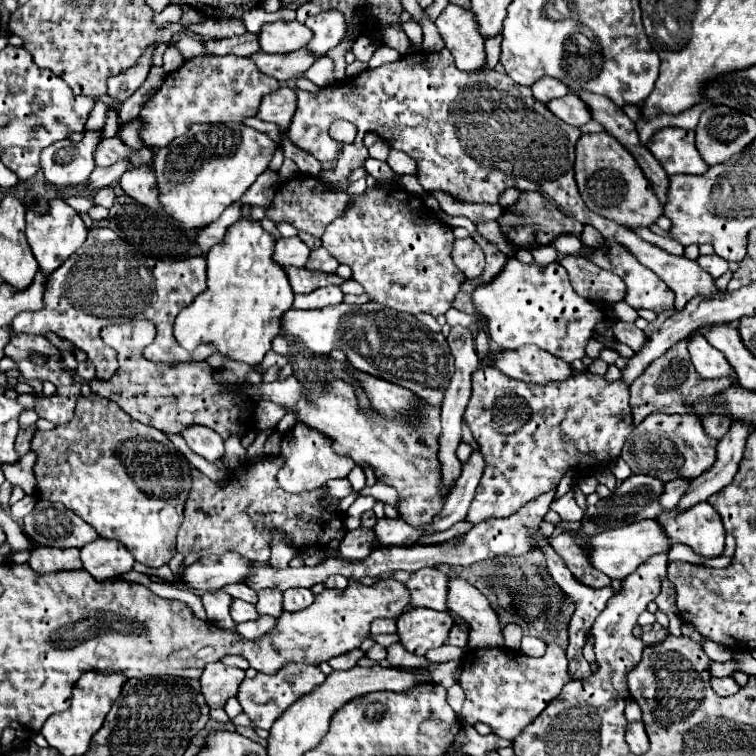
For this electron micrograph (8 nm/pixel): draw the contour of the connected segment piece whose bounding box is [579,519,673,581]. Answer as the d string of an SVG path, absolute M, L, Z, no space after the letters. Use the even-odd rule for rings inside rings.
M647 519L647 521L637 521L619 529L609 529L599 533L599 537L593 537L591 541L579 541L579 545L589 545L591 547L591 563L601 569L605 575L609 575L611 579L623 579L631 573L635 573L635 569L647 561L649 557L657 555L657 553L667 553L671 549L671 537L665 533L665 529L655 521L655 519Z

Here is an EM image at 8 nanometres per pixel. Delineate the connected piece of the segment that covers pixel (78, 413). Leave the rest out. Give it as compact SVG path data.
M91 395L91 397L81 397L79 399L79 405L75 409L75 417L67 423L67 425L61 425L61 427L55 427L51 431L35 431L33 439L31 439L31 451L37 455L37 463L33 467L35 471L35 477L37 477L37 491L39 491L39 497L41 499L47 499L51 503L57 503L61 501L67 509L71 509L73 513L77 513L83 521L87 521L101 537L105 539L115 539L115 541L121 541L129 551L131 555L135 557L135 561L143 563L143 565L149 565L149 567L161 567L161 565L167 565L169 559L177 553L175 551L175 535L177 535L177 529L183 521L183 507L187 503L187 497L189 497L189 491L191 491L191 477L181 477L179 473L183 471L183 465L181 461L185 461L185 457L179 457L177 453L167 453L165 461L161 461L161 431L155 431L153 427L149 425L143 425L131 417L127 417L127 413L123 409L119 409L119 405L115 405L113 401L107 401L99 395Z

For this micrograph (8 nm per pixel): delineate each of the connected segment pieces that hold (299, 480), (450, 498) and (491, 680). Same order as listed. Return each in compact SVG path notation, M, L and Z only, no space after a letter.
M297 423L293 429L289 429L283 435L281 449L283 451L279 455L283 457L283 467L277 473L277 481L289 493L305 493L305 491L319 489L319 485L325 485L331 479L347 477L355 465L355 461L351 461L351 457L335 453L329 437L323 437L323 433L317 433L309 427L305 427L303 423Z
M477 451L469 457L467 463L463 463L463 471L461 471L459 481L455 483L455 487L447 495L443 511L435 517L435 521L431 525L427 525L427 533L445 531L451 525L455 525L457 521L465 519L469 503L473 501L475 489L479 485L481 473L483 473L483 455Z
M549 643L547 653L539 659L511 649L469 649L461 659L459 685L465 691L461 719L467 725L481 721L489 725L495 735L513 741L549 705L549 701L559 695L569 679L565 651L555 643Z

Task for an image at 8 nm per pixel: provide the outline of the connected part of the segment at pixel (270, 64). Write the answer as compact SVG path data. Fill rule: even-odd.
M305 47L291 51L291 53L281 53L281 55L269 55L269 53L257 51L251 55L251 59L255 61L255 65L261 73L275 77L279 81L299 77L301 73L305 73L315 63L315 59L309 57Z

